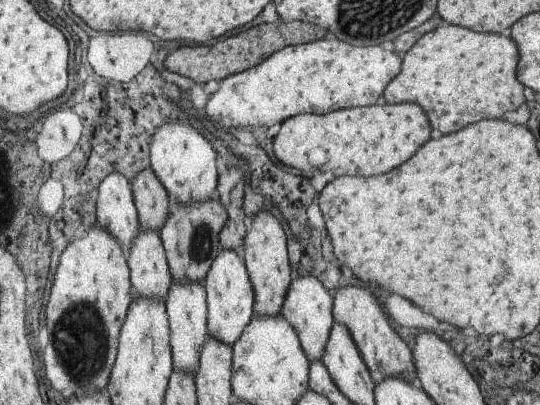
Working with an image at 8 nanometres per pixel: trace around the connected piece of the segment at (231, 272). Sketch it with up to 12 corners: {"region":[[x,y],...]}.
{"region":[[221,250],[202,285],[207,330],[234,347],[255,314],[242,255]]}

